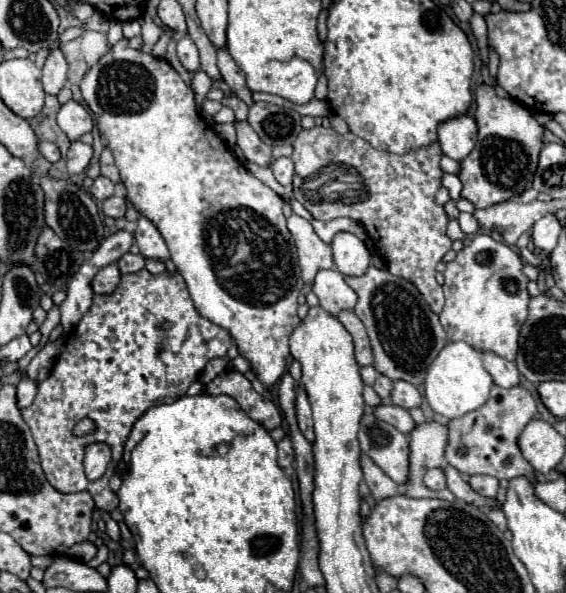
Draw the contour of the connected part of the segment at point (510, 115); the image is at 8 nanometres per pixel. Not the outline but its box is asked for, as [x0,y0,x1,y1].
[457,85,543,209]

